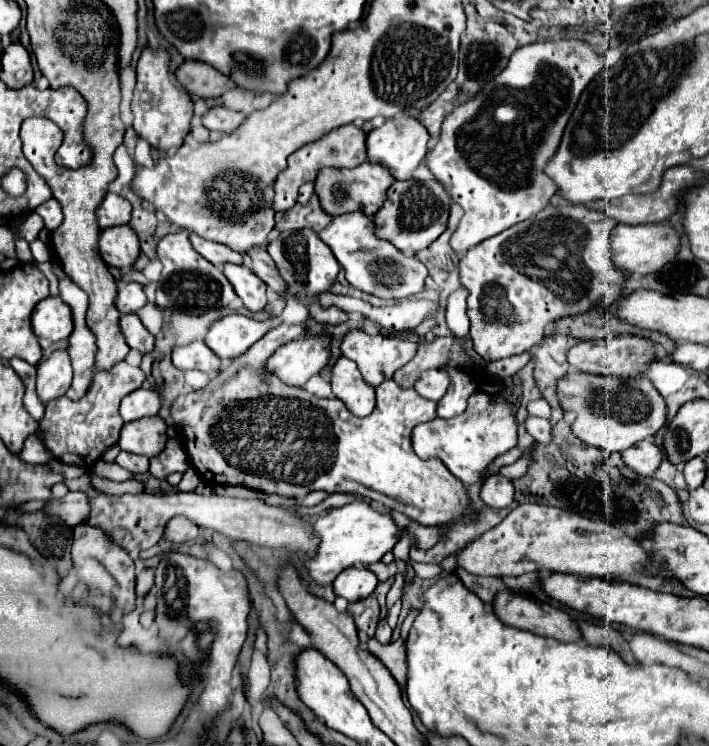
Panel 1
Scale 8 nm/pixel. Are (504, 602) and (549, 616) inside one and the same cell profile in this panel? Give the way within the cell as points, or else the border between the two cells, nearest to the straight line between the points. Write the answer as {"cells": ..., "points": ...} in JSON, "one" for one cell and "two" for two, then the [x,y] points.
{"cells":"one","points":[[505,614],[524,621]]}

